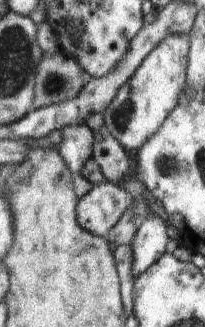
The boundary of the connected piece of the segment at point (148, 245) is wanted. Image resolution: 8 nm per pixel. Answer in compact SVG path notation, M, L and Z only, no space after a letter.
M152 214L138 222L138 228L131 242L132 266L131 273L136 278L148 270L167 249L170 238L166 233L166 224L158 215Z

